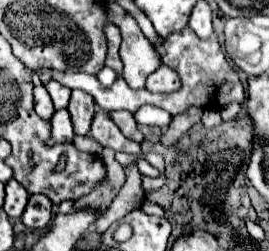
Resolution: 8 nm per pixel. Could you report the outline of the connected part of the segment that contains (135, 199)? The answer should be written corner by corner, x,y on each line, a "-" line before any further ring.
133,164
123,188
119,190
119,194
115,196
111,206
107,210
103,210
101,216
95,220
95,232
103,234
113,222
121,220
127,212
143,206
143,196
145,196
145,192
141,188
141,174
139,174
137,164

